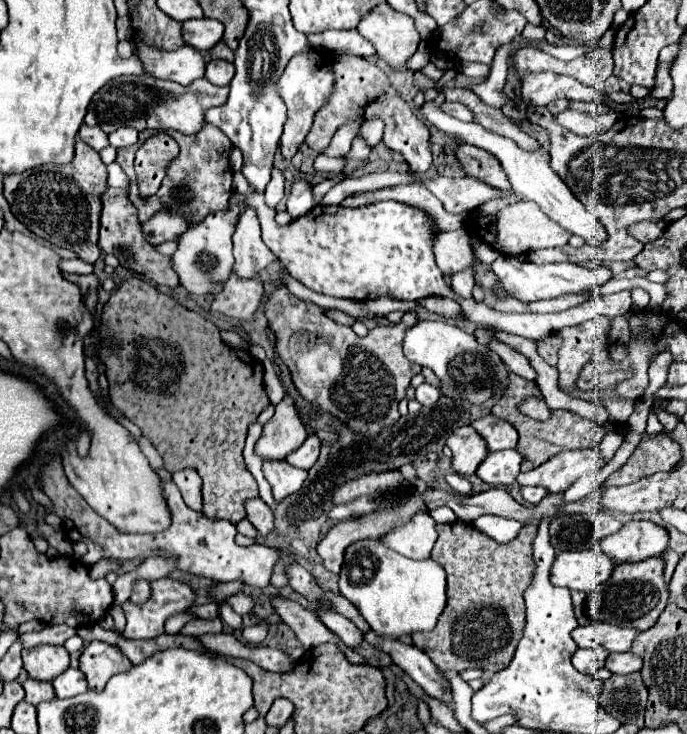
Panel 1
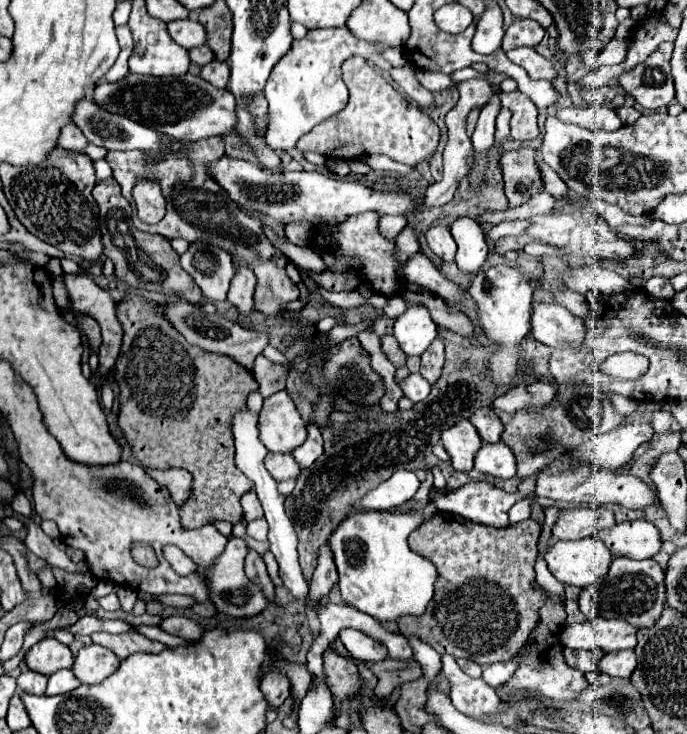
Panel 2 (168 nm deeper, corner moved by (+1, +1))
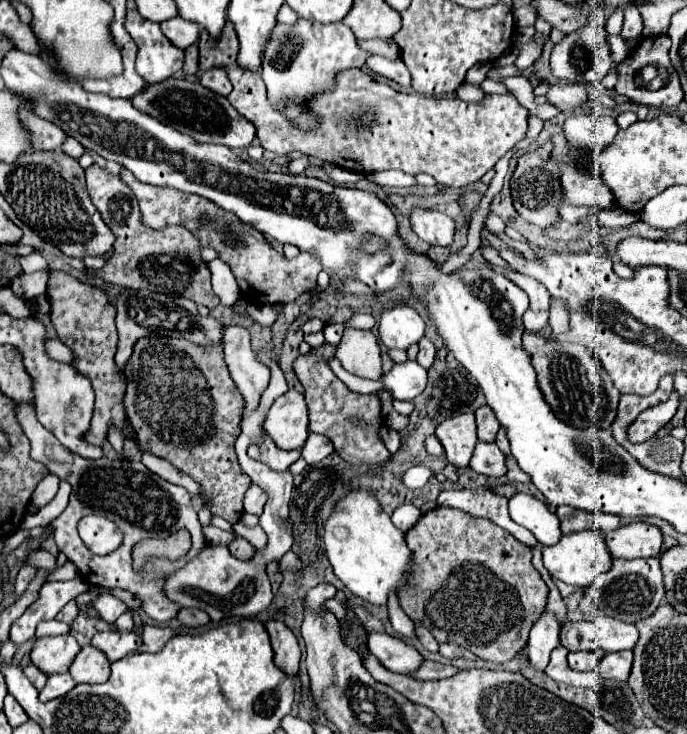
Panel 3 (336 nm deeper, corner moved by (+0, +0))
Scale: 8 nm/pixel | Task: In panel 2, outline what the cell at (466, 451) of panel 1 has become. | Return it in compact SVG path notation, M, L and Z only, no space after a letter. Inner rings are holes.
M460 421L446 429L442 435L442 445L452 459L452 467L468 473L474 465L474 455L482 445L482 439L476 427L470 421Z

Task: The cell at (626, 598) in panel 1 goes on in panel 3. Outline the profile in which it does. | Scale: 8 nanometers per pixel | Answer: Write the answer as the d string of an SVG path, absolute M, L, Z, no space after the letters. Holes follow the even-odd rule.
M641 558L641 560L613 560L613 566L609 572L599 574L593 584L585 590L579 610L587 614L607 614L623 622L639 622L649 618L661 604L665 596L663 588L663 574L657 558Z

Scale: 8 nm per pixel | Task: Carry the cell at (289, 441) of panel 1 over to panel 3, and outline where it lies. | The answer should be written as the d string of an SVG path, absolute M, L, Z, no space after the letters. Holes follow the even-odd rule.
M287 390L279 396L265 418L263 428L277 448L301 450L307 440L307 406L303 394Z

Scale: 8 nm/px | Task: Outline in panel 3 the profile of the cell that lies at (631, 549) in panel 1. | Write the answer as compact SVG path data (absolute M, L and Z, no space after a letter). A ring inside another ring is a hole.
M631 522L605 534L607 548L613 558L649 558L661 552L661 530L647 522Z

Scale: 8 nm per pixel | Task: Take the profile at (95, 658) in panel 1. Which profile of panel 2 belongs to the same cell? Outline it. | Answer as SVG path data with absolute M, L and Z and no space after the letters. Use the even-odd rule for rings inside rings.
M92 643L78 651L72 671L80 679L80 683L96 685L96 683L102 683L106 677L110 677L118 669L118 665L120 661L110 649L104 649Z

